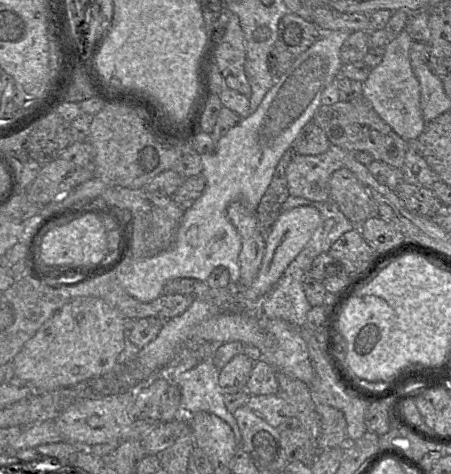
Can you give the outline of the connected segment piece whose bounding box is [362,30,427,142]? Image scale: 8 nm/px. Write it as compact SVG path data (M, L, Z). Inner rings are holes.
M403 30L384 49L382 62L371 69L368 78L362 85L362 98L365 99L386 122L392 130L407 142L414 142L425 130L425 122L420 104L420 84L415 76L410 50L413 40L406 30Z

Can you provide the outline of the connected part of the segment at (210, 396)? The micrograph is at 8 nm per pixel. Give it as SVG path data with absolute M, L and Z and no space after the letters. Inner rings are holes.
M211 354L211 357L206 357L192 369L181 374L176 374L176 376L172 378L172 381L177 384L181 392L182 415L194 415L202 411L215 414L231 427L236 442L240 446L242 444L242 435L235 417L225 405L225 394L219 386L219 374L220 370L212 362Z

